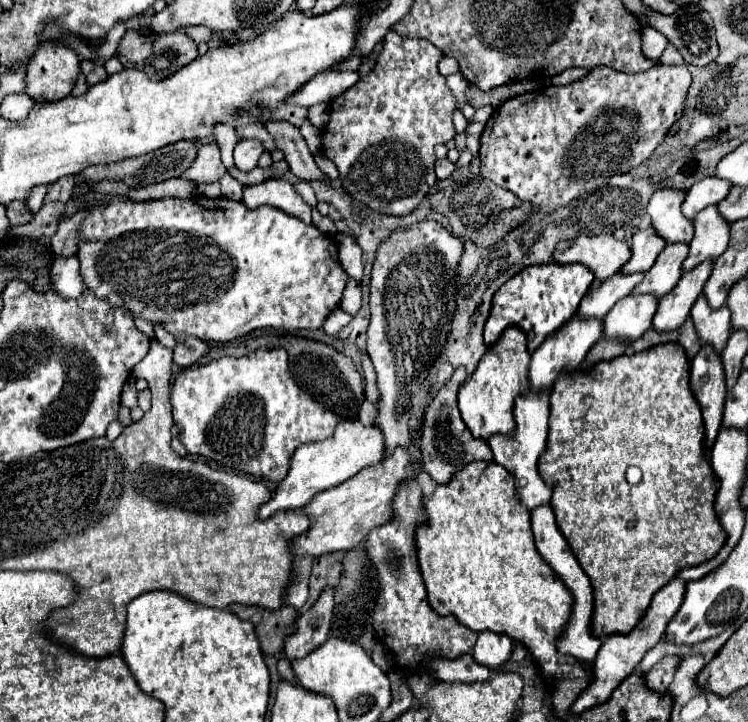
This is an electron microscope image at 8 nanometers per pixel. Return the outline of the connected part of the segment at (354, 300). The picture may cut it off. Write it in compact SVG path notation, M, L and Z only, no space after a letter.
M348 280L346 288L344 288L344 296L342 296L342 310L348 314L356 314L362 306L362 292L360 292L360 282L356 280Z

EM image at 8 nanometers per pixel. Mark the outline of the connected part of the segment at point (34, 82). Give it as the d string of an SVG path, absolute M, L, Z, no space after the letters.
M42 42L26 70L26 94L56 102L66 98L80 74L80 58L62 42Z

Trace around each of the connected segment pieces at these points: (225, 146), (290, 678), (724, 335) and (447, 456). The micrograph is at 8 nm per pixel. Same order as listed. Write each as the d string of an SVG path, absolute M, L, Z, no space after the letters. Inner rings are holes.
M218 124L218 126L214 128L214 140L216 140L216 144L220 146L223 165L227 170L230 169L234 166L233 151L236 146L236 132L234 132L230 126Z
M280 660L280 662L278 662L278 672L280 672L280 676L282 676L286 682L290 682L290 684L296 684L296 686L298 686L298 680L296 680L294 670L292 670L292 666L290 666L290 662L288 662L288 660Z
M698 296L696 304L692 306L690 316L694 320L694 326L698 330L702 344L712 344L716 352L722 352L732 332L730 310L726 310L726 306L720 306L718 310L710 310L706 296Z
M456 368L456 372L452 374L452 378L436 392L436 396L430 400L426 414L424 414L424 426L422 426L422 440L420 440L420 448L424 454L424 470L438 482L438 484L446 484L450 482L450 478L462 470L466 464L476 462L476 460L492 460L492 450L486 444L486 440L482 438L474 438L470 434L470 430L466 428L460 410L458 410L458 388L460 384L466 380L466 370ZM436 446L438 446L438 454L436 454Z

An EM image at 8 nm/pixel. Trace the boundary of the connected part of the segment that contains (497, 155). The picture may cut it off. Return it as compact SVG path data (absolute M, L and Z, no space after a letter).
M658 64L646 72L622 74L606 66L592 68L582 80L568 86L546 86L536 92L514 96L500 104L482 132L480 160L482 176L514 192L520 200L532 204L532 212L544 218L570 204L578 194L590 192L614 174L630 172L662 144L670 126L684 114L684 102L690 88L688 66Z

